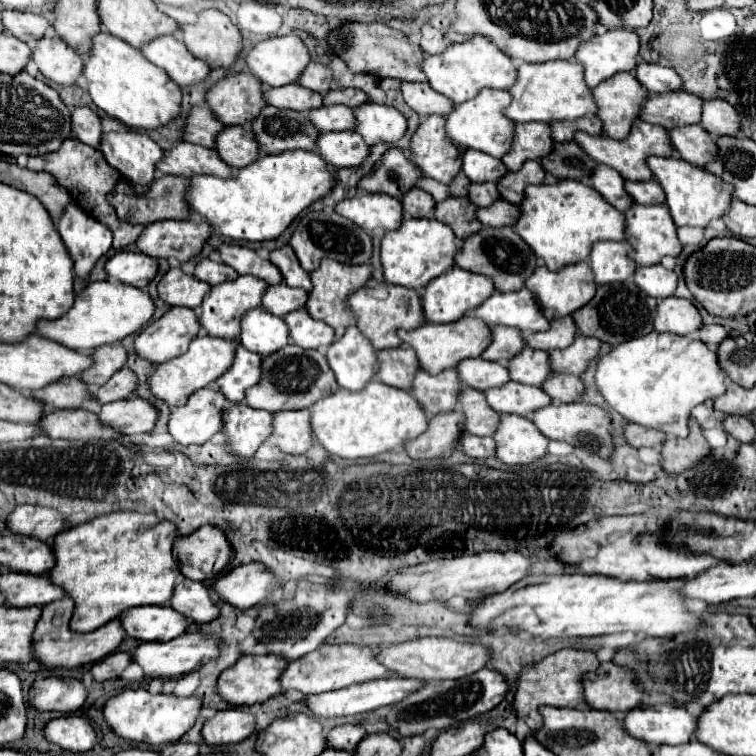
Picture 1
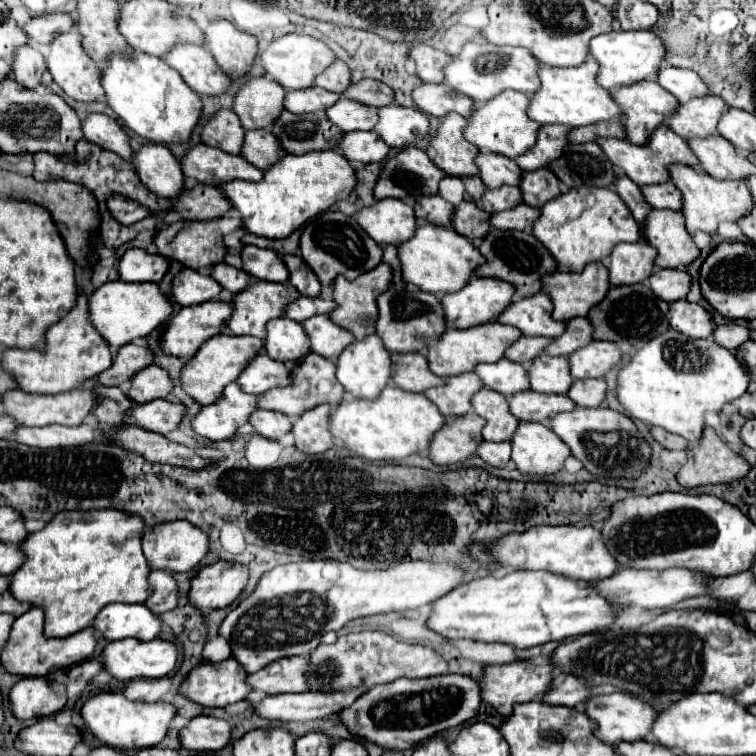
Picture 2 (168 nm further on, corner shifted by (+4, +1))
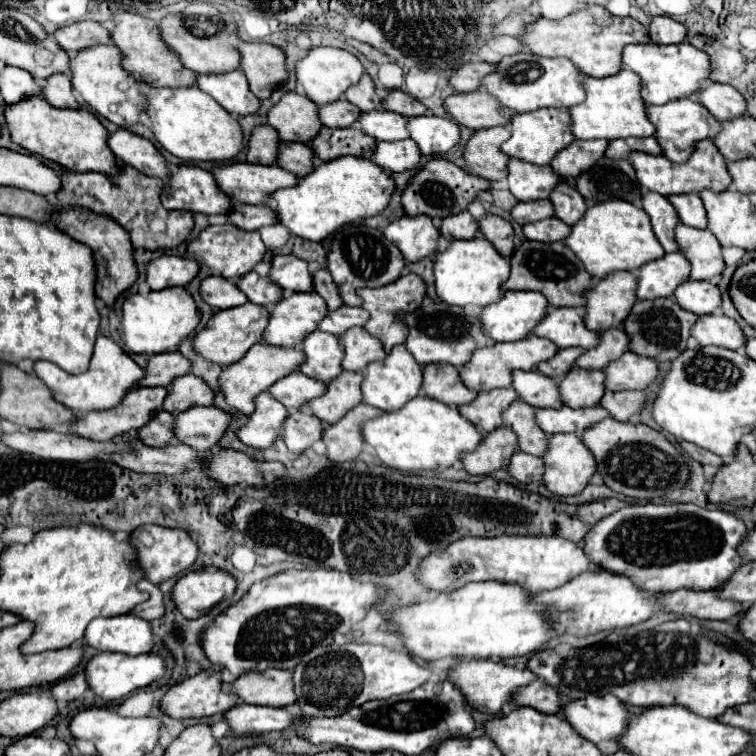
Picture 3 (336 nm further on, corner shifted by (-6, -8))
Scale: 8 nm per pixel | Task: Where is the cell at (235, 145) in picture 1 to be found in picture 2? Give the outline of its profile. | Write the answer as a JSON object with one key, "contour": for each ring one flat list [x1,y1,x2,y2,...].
{"contour":[[248,130,246,132,242,156,250,164,258,166,260,170,266,170,272,164,276,164,280,158,280,152,282,152,282,146,272,132,268,130]]}

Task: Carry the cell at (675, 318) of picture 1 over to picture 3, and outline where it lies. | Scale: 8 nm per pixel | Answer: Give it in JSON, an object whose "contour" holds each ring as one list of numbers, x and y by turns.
{"contour":[[700,315,692,327,692,337,700,345,718,345,726,349,744,347,746,339,740,325,726,315]]}

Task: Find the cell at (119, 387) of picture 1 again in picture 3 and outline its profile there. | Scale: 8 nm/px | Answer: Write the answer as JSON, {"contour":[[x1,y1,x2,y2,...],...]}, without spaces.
{"contour":[[192,373,178,377,166,389,168,395,162,403,162,409,172,415,178,415,194,405,212,405,214,399,214,391,200,377]]}

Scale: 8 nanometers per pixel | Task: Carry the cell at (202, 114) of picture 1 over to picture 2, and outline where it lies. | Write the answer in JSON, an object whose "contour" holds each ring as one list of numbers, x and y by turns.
{"contour":[[220,110,202,130,202,142,228,154,240,154,246,130,232,110]]}

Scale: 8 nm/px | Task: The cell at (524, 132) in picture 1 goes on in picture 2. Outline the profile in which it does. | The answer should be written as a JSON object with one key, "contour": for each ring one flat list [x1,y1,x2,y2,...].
{"contour":[[558,124,542,126,538,132,536,146,516,158,518,166,528,172,528,170,544,168,548,162,558,160,558,156,562,154,562,148,568,144,570,130,572,126,558,126]]}

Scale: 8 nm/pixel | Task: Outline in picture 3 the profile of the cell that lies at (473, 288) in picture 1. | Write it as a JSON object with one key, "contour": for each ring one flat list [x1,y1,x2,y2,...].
{"contour":[[506,291,500,301,490,303,478,315,484,333,494,341,518,341,530,335,534,325,546,315,548,303,538,291]]}

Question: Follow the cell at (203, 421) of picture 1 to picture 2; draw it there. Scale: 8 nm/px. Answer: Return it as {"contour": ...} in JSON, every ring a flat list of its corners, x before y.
{"contour":[[232,382,232,384,226,386,224,396,216,404,206,406,196,416,196,420,192,422,192,426,194,426,196,434,200,434,204,438,210,438,210,440,228,440,228,438,232,438,238,432,240,426,248,424,248,420,250,420,250,416,252,416,254,410,258,410,258,396,246,394,236,382]]}

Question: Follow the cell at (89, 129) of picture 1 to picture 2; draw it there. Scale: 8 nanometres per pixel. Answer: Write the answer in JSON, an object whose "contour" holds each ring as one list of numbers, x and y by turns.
{"contour":[[88,114,84,118,84,138,88,142,94,142,98,146,104,146,106,150,116,152,120,158,128,160,132,156,130,138,124,132,122,126,118,126,116,120,104,114]]}

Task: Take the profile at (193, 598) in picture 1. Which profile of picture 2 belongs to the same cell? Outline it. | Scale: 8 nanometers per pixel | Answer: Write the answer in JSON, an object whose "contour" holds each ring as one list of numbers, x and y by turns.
{"contour":[[154,570,154,572,150,572,148,582,152,586,152,594,144,602,144,606,154,614,162,614,166,610,172,610,172,606,178,602,176,582,174,582,172,574,166,570]]}

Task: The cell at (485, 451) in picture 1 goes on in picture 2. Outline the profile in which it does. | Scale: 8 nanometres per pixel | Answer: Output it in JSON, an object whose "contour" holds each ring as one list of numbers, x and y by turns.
{"contour":[[482,442,478,446,478,456,490,466,504,468,510,462,510,442]]}

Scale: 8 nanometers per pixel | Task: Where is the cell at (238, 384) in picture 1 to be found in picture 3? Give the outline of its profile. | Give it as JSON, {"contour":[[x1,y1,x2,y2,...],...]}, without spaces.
{"contour":[[292,371,290,375,286,375,278,383,274,383,268,389,268,393,274,399,278,399,284,407,288,407,288,409,300,409,310,399,320,397,324,393,324,389,326,389,326,385,322,381,306,377,300,371]]}

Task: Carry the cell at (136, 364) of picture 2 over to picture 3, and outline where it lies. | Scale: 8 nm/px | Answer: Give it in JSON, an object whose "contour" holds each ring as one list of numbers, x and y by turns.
{"contour":[[178,351,172,353,156,353,148,359,146,375,138,383,138,387,146,385,168,385,172,379,190,373,190,361,182,357]]}

